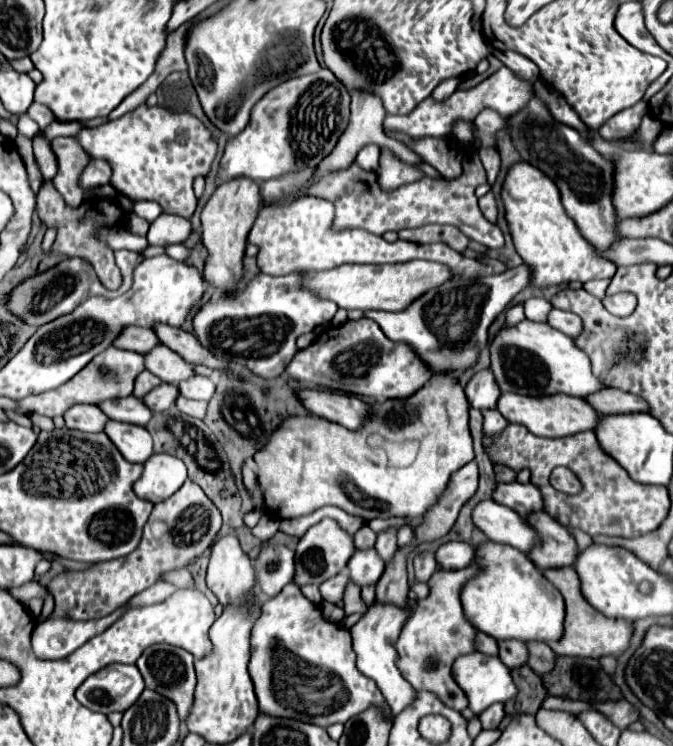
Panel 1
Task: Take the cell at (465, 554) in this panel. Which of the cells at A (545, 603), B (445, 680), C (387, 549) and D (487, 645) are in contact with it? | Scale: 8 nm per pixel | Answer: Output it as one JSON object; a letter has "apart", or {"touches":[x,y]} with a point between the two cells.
{"A":{"touches":[474,553]},"B":{"touches":[458,569]},"C":"apart","D":"apart"}

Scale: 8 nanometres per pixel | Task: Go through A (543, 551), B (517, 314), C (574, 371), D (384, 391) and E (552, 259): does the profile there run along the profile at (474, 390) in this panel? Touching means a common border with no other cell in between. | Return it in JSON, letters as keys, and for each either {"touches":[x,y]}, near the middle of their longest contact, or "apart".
{"A":"apart","B":"apart","C":{"touches":[495,379]},"D":"apart","E":"apart"}

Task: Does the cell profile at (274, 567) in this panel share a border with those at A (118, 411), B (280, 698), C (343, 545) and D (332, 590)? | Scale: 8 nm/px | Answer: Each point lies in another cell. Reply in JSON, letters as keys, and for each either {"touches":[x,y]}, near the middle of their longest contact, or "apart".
{"A":"apart","B":{"touches":[279,591]},"C":{"touches":[294,566]},"D":"apart"}

